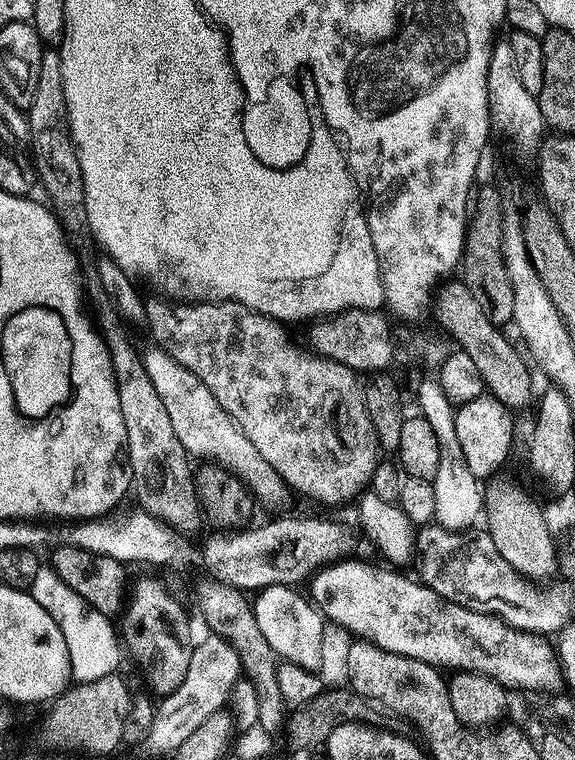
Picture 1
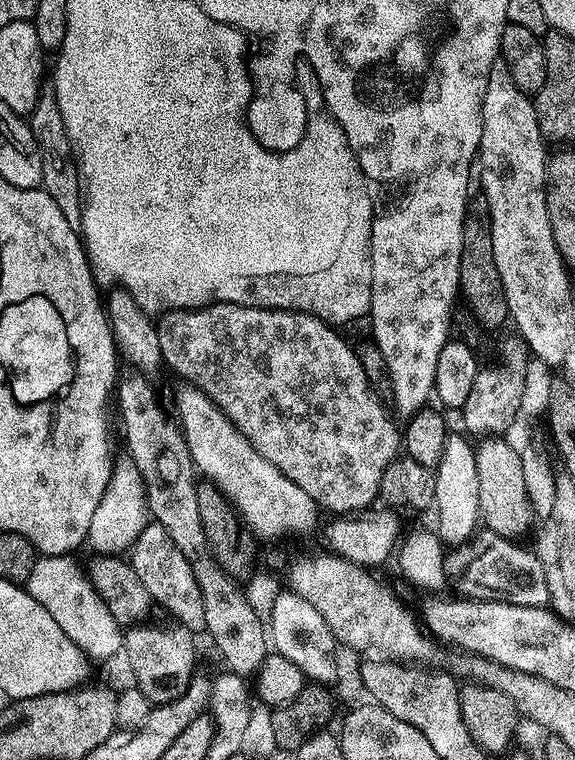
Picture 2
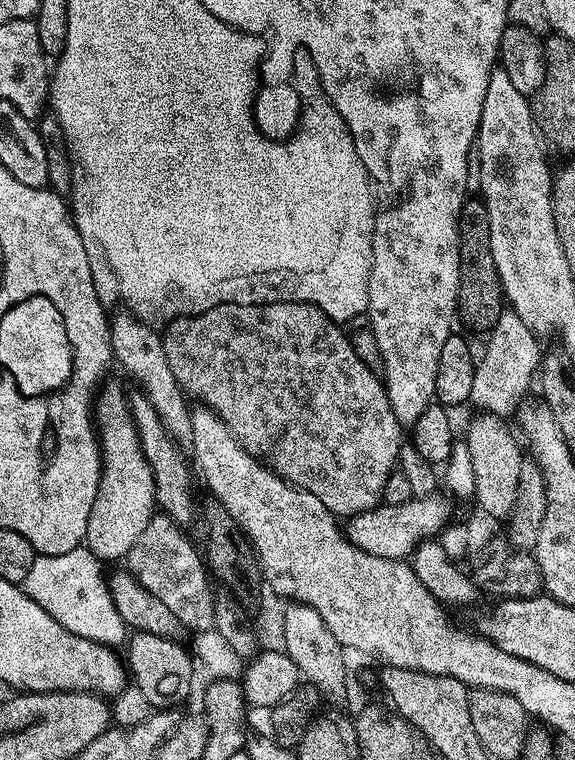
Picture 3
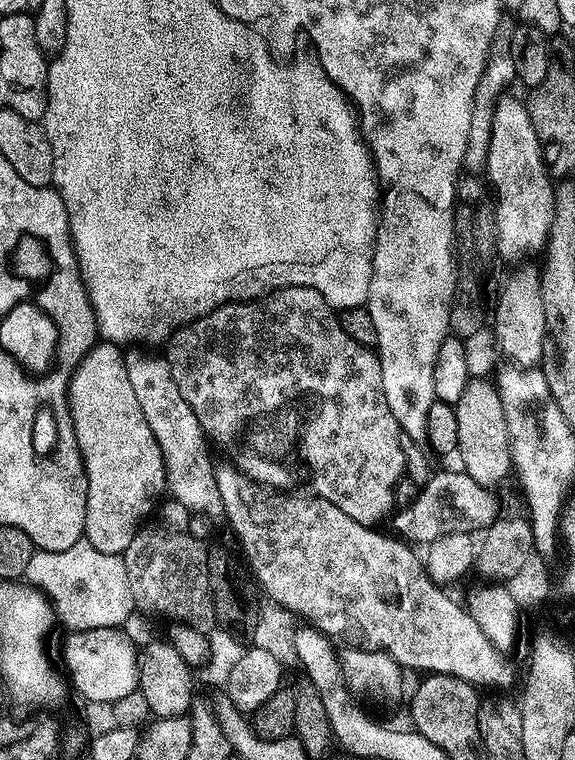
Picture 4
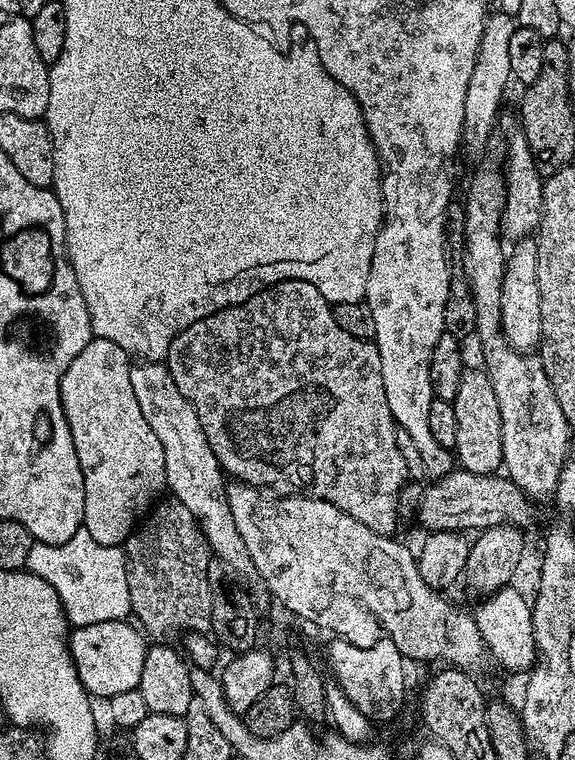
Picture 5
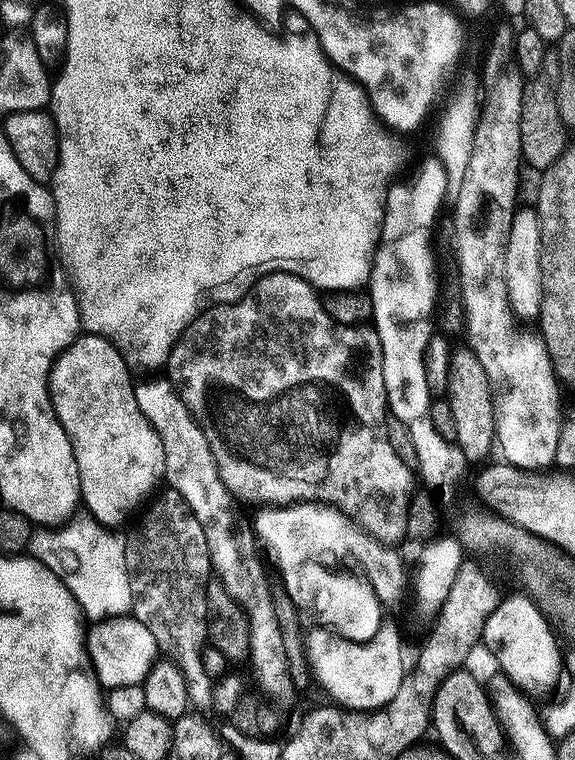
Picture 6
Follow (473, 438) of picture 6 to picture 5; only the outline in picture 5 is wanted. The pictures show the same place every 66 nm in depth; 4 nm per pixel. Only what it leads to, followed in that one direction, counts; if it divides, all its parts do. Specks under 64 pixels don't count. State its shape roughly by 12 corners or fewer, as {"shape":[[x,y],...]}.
{"shape":[[468,366],[451,401],[454,456],[491,476],[504,462],[502,414],[487,371]]}

